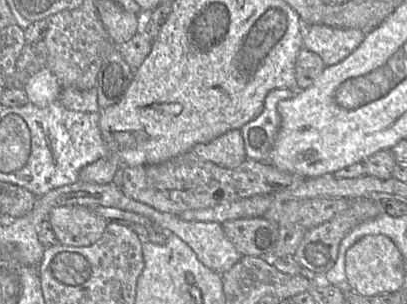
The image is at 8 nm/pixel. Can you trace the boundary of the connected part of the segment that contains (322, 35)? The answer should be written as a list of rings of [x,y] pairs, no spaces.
[[[305,26],[302,47],[319,55],[326,67],[329,67],[346,59],[360,45],[366,34],[353,28]]]

